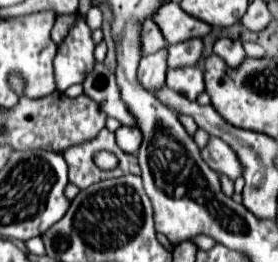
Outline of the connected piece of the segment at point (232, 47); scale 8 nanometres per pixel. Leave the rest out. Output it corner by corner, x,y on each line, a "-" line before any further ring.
217,39
213,45
213,53
219,55
231,69
239,69
241,63
247,59
241,41
233,41
233,39

